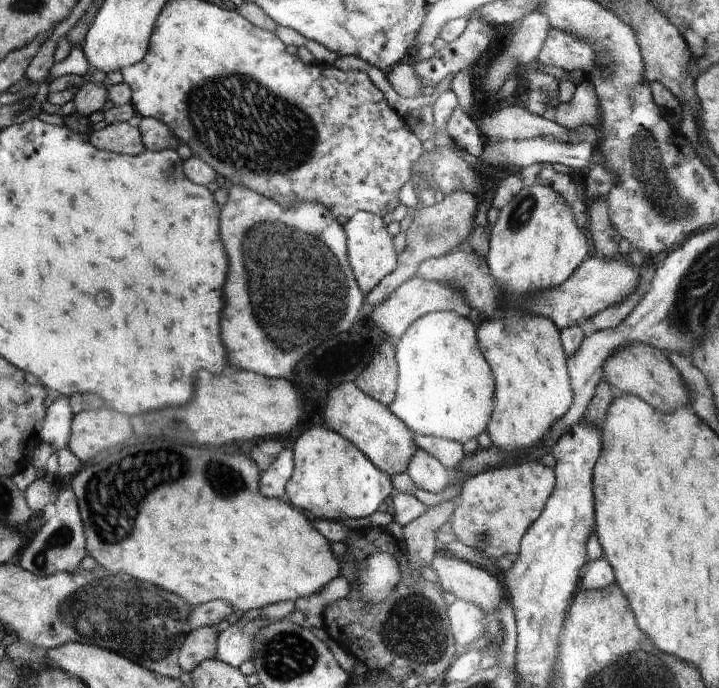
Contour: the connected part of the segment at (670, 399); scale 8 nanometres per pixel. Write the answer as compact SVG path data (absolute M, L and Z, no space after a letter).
M630 343L619 348L619 351L614 351L603 364L603 378L617 393L632 393L665 413L674 412L675 408L689 404L689 390L666 353L646 343Z

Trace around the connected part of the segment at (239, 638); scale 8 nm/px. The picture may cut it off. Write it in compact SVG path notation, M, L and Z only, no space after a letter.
M230 625L217 636L217 651L215 658L239 668L252 658L252 645L255 634L248 634L244 627Z

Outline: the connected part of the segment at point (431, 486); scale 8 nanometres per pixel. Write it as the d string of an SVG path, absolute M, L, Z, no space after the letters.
M417 449L408 463L407 474L418 489L431 493L442 492L451 482L451 473L425 450Z

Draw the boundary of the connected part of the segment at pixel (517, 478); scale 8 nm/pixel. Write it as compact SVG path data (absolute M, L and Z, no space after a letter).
M540 461L502 464L495 469L488 469L469 478L460 493L459 504L455 506L451 527L460 542L477 548L490 560L500 564L503 559L514 558L520 550L521 538L528 527L541 515L542 509L555 487L553 467L543 465Z

